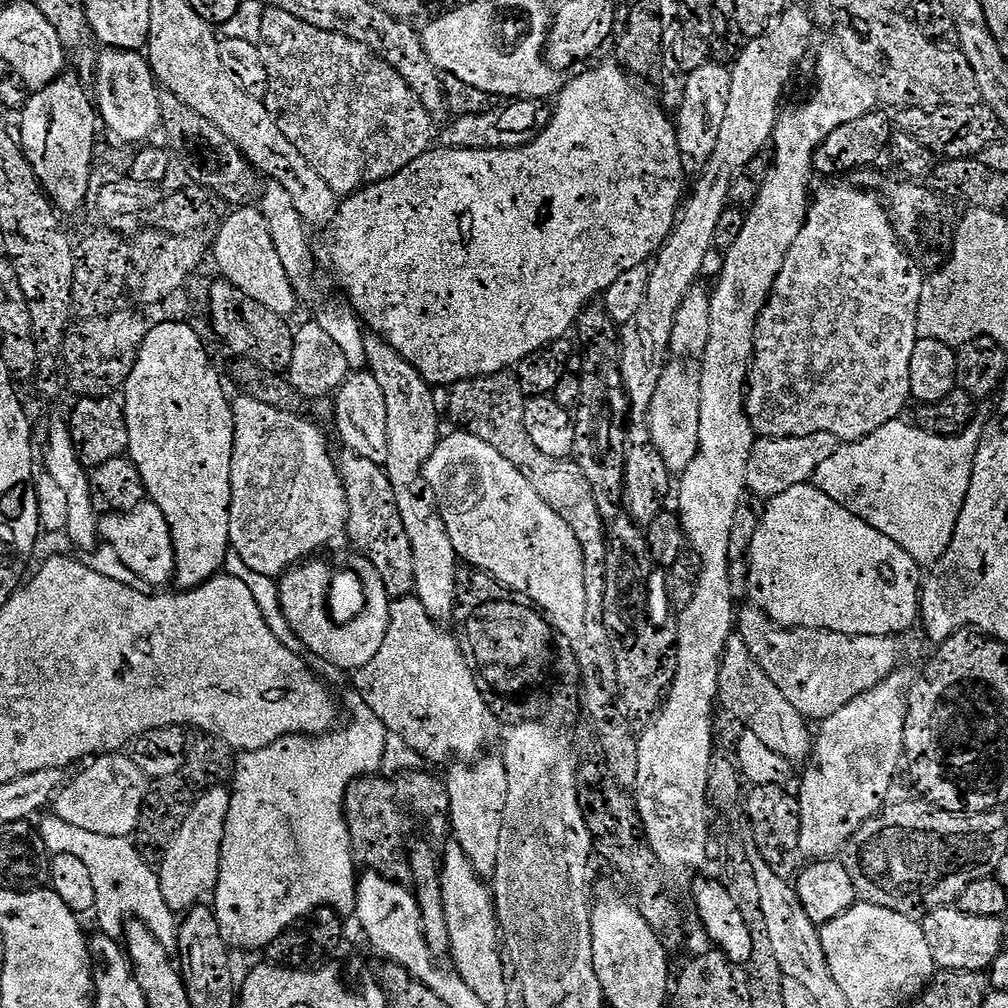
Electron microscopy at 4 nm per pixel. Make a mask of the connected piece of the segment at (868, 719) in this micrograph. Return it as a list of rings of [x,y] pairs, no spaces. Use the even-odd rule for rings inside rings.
[[[905,666],[897,667],[896,671],[892,672],[882,682],[878,682],[878,686],[874,686],[870,690],[866,690],[858,698],[854,698],[850,702],[846,702],[846,706],[842,706],[842,710],[838,710],[833,716],[828,716],[819,725],[820,736],[815,737],[814,753],[811,755],[808,769],[804,772],[804,777],[800,780],[800,792],[798,791],[798,799],[800,801],[800,851],[801,857],[807,858],[809,861],[827,860],[829,858],[839,857],[849,847],[850,841],[855,837],[856,833],[873,820],[875,816],[879,816],[882,809],[885,807],[886,801],[889,799],[888,791],[892,788],[892,783],[896,780],[896,771],[901,770],[904,757],[903,732],[906,730],[906,714],[908,713],[908,692],[912,689],[912,681],[914,672]]]

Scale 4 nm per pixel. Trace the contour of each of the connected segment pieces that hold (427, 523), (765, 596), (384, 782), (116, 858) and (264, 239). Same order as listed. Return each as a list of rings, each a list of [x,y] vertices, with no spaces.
[[[378,334],[365,335],[364,345],[368,359],[367,371],[377,379],[386,400],[386,460],[382,467],[390,478],[390,486],[394,486],[396,505],[402,514],[406,534],[410,536],[410,550],[414,550],[414,594],[422,606],[426,606],[426,614],[444,626],[451,618],[452,611],[458,608],[458,557],[446,530],[446,522],[440,516],[439,503],[435,499],[427,500],[420,493],[424,467],[442,438],[442,413],[434,406],[433,385],[424,380],[422,374],[418,374],[414,365],[406,362],[406,358],[402,358],[394,346],[387,344]]]
[[[811,482],[773,496],[765,504],[768,505],[762,508],[760,525],[748,554],[748,595],[751,602],[756,603],[753,605],[779,627],[789,630],[825,628],[847,636],[900,638],[912,623],[917,623],[922,568],[898,546],[898,542],[890,542],[886,534],[838,506],[834,498],[826,498],[826,494]]]
[[[408,772],[397,780],[380,775],[358,777],[344,799],[352,851],[361,865],[377,870],[383,869],[383,864],[390,863],[403,850],[404,839],[412,832],[412,812],[428,820],[448,816],[448,790],[443,779],[435,780],[428,772]]]
[[[54,814],[45,815],[44,818],[38,824],[38,831],[42,842],[48,845],[49,853],[73,855],[88,867],[95,894],[93,913],[98,918],[103,935],[121,937],[127,921],[140,919],[164,948],[172,950],[177,947],[180,925],[177,913],[166,905],[157,869],[146,862],[129,837],[93,834],[91,830],[81,830],[78,826],[70,826],[70,822],[62,822],[62,818]]]
[[[240,206],[229,212],[232,213],[216,232],[216,245],[212,248],[216,264],[220,267],[219,275],[242,290],[242,294],[254,298],[254,302],[262,302],[266,310],[274,310],[274,314],[285,318],[291,317],[291,312],[298,308],[296,291],[286,274],[286,266],[282,266],[278,258],[266,218],[256,206]]]

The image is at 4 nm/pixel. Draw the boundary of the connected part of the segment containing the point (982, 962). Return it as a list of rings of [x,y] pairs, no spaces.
[[[948,905],[927,911],[922,918],[922,930],[928,940],[935,965],[943,971],[983,972],[1003,953],[1006,928],[1001,917],[980,917],[964,913]]]

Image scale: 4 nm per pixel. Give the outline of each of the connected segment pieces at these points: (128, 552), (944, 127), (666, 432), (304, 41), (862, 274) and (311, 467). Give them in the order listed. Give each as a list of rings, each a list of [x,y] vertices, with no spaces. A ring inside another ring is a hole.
[[[145,502],[134,506],[134,510],[129,512],[110,512],[101,515],[99,522],[99,539],[105,545],[114,548],[123,565],[134,572],[137,581],[145,580],[148,584],[173,583],[176,575],[174,542],[170,534],[170,526],[156,504]]]
[[[981,102],[972,108],[909,108],[903,113],[903,131],[913,136],[937,157],[950,160],[967,160],[979,157],[984,148],[997,142],[1002,125],[994,110]]]
[[[674,360],[665,365],[654,398],[651,399],[651,406],[646,413],[651,443],[663,456],[665,464],[672,472],[683,472],[687,469],[697,456],[698,450],[699,375],[693,371],[691,373],[683,364],[683,361]]]
[[[265,8],[258,47],[268,75],[268,92],[262,98],[266,110],[270,110],[278,130],[298,146],[302,158],[318,170],[337,197],[347,198],[398,174],[433,147],[433,118],[400,73],[366,46],[340,32],[318,30],[294,18],[294,14],[286,14],[286,10]]]
[[[840,182],[837,188],[824,188],[815,193],[808,209],[808,217],[804,220],[798,238],[794,238],[794,246],[790,246],[790,254],[786,254],[786,262],[782,262],[782,270],[768,296],[766,306],[756,323],[756,355],[752,357],[752,367],[746,389],[748,417],[752,429],[761,437],[790,438],[791,436],[809,436],[810,434],[834,434],[842,442],[861,440],[874,430],[886,426],[886,422],[901,419],[904,407],[913,399],[910,382],[910,360],[918,339],[919,299],[926,279],[925,269],[921,261],[902,243],[897,236],[889,209],[876,196],[863,192],[860,188]]]
[[[243,394],[237,395],[232,404],[232,413],[236,429],[234,430],[234,454],[232,455],[232,501],[230,502],[230,548],[233,553],[240,555],[240,560],[252,572],[260,576],[279,577],[289,568],[309,559],[319,548],[324,548],[336,535],[345,531],[348,522],[348,503],[346,490],[340,477],[340,469],[334,459],[334,452],[328,449],[328,440],[324,432],[316,424],[303,420],[303,415],[295,412],[280,412],[274,406],[258,402],[254,398]]]

